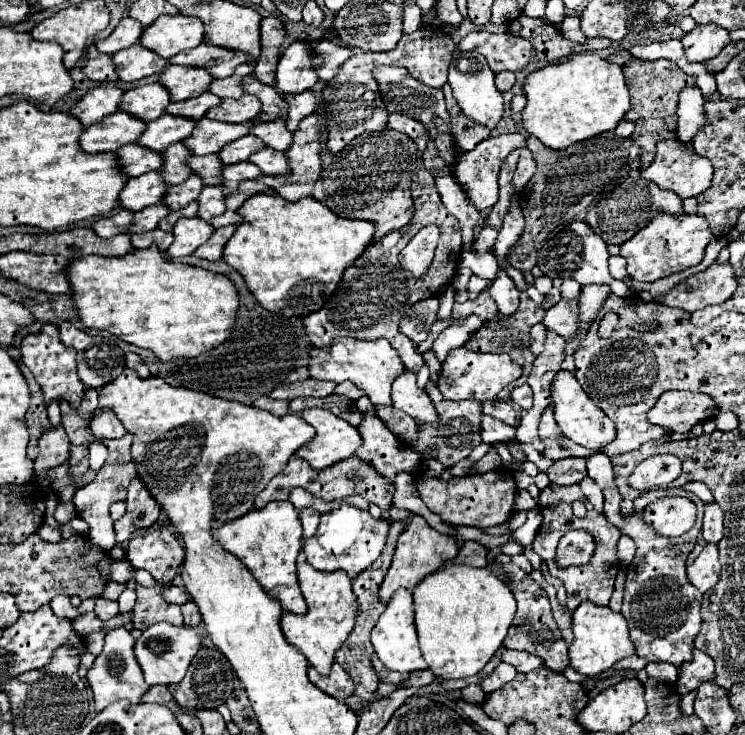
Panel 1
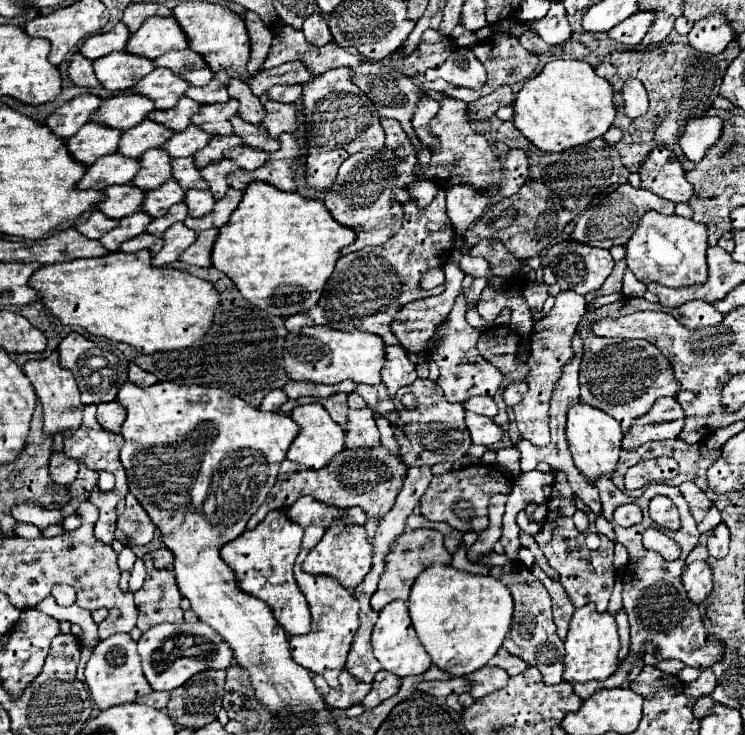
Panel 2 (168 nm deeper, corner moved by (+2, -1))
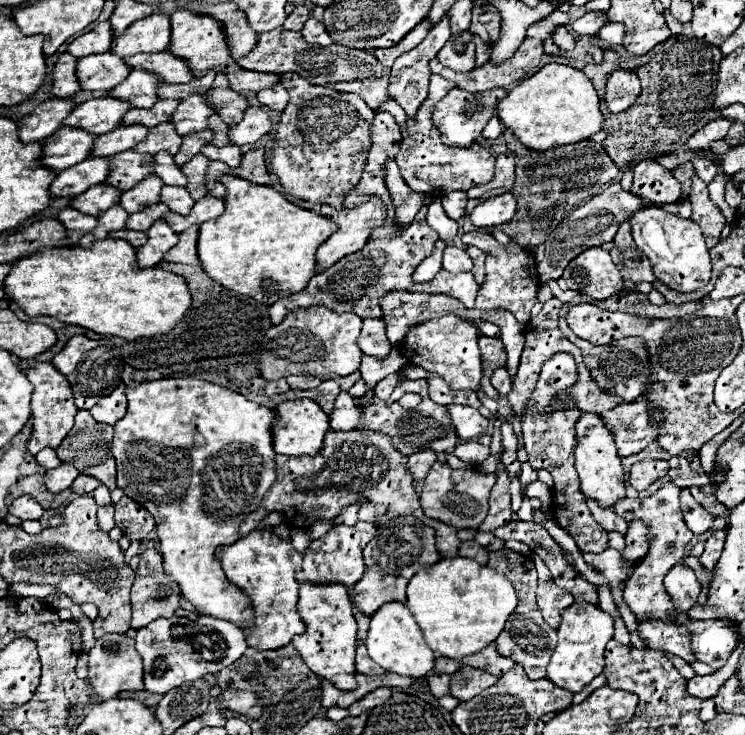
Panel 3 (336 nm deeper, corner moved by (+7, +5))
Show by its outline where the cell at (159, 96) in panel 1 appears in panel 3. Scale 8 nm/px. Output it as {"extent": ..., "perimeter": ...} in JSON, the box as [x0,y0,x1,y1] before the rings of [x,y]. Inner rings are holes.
{"extent":[63,98,131,136],"perimeter":[[[93,98],[87,100],[83,104],[77,104],[73,108],[73,112],[67,116],[67,120],[63,120],[63,126],[69,128],[81,128],[89,134],[101,136],[105,132],[111,132],[113,128],[117,128],[121,124],[121,118],[125,116],[125,112],[131,106],[123,100],[115,100],[115,98]]]}

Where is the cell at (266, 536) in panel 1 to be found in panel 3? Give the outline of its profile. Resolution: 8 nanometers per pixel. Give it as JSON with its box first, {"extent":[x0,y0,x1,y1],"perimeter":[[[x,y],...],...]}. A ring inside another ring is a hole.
{"extent":[217,530,305,650],"perimeter":[[[253,530],[235,544],[219,548],[217,554],[227,580],[239,586],[251,600],[255,620],[253,626],[243,626],[245,640],[251,648],[277,650],[287,646],[295,634],[305,632],[305,624],[297,614],[299,584],[295,580],[295,572],[299,572],[303,558],[291,542],[277,538],[271,530]]]}

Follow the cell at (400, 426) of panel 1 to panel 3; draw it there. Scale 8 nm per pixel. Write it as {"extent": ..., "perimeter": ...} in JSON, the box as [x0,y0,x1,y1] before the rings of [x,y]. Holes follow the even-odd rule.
{"extent":[373,374,399,400],"perimeter":[[[391,374],[391,376],[383,378],[383,380],[381,380],[381,382],[377,382],[377,386],[373,388],[375,396],[377,396],[377,398],[381,398],[381,400],[387,400],[387,398],[391,396],[391,392],[395,390],[397,382],[399,382],[399,376],[397,376],[397,374]]]}

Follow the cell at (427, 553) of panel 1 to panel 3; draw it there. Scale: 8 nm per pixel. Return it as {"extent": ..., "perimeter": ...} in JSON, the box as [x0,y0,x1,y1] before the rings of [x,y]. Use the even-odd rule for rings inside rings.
{"extent":[351,516,439,616],"perimeter":[[[399,516],[395,520],[389,520],[387,524],[377,528],[377,534],[363,548],[363,562],[365,562],[365,574],[353,586],[351,596],[353,596],[353,606],[359,612],[371,616],[387,602],[405,602],[405,588],[409,580],[421,568],[439,562],[439,552],[435,548],[435,530],[425,526],[415,516]]]}

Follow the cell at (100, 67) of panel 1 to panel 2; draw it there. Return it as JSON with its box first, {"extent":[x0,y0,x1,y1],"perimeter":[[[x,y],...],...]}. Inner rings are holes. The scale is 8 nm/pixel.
{"extent":[68,52,100,88],"perimeter":[[[74,52],[74,56],[70,58],[70,68],[68,68],[68,76],[72,84],[84,86],[84,88],[100,88],[100,82],[94,76],[92,64],[94,62],[90,58],[84,58],[80,52]]]}

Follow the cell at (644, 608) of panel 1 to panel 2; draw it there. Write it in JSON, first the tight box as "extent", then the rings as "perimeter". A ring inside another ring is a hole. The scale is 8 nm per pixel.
{"extent":[574,478,722,700],"perimeter":[[[600,478],[600,482],[596,482],[596,488],[600,492],[600,500],[602,500],[602,514],[604,516],[612,516],[612,512],[626,502],[634,502],[642,508],[644,520],[632,528],[622,528],[622,526],[614,526],[614,534],[616,534],[616,542],[622,542],[628,552],[630,552],[630,560],[626,566],[626,574],[624,574],[624,590],[622,590],[622,600],[624,600],[624,610],[628,612],[628,620],[630,620],[630,650],[628,656],[624,658],[624,662],[620,664],[618,672],[612,678],[606,678],[606,682],[586,682],[586,684],[574,684],[574,692],[586,700],[588,696],[592,696],[596,690],[600,688],[618,688],[630,674],[632,666],[646,654],[644,652],[644,644],[652,644],[656,648],[654,656],[656,660],[680,660],[686,666],[704,670],[708,666],[712,666],[714,662],[720,660],[722,656],[722,648],[718,646],[718,642],[712,638],[708,638],[702,622],[700,622],[700,612],[698,606],[692,604],[692,600],[688,598],[684,586],[682,586],[682,568],[684,568],[684,560],[688,556],[688,552],[698,544],[698,528],[694,522],[694,516],[690,512],[688,502],[684,500],[684,496],[674,498],[676,500],[676,508],[680,512],[680,520],[682,526],[680,530],[664,530],[666,536],[670,536],[672,540],[676,540],[676,544],[680,546],[680,558],[668,562],[664,560],[658,552],[646,550],[640,544],[640,532],[646,530],[648,526],[656,526],[654,520],[648,514],[648,500],[644,496],[640,498],[630,498],[626,494],[622,494],[610,478]]]}

